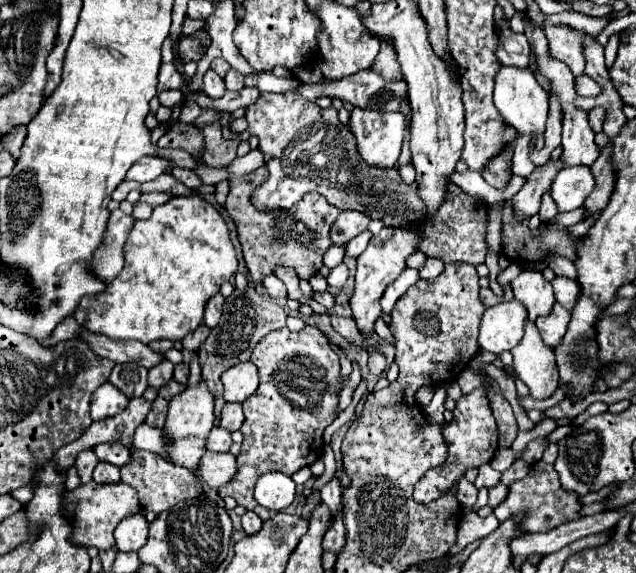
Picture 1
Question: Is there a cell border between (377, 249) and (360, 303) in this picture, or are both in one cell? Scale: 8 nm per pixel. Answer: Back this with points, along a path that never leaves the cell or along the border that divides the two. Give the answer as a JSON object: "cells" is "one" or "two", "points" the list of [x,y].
{"cells":"one","points":[[372,296]]}

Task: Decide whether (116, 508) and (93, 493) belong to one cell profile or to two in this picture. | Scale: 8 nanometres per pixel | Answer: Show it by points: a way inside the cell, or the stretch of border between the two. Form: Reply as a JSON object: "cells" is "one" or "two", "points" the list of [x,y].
{"cells":"one","points":[[105,499]]}

